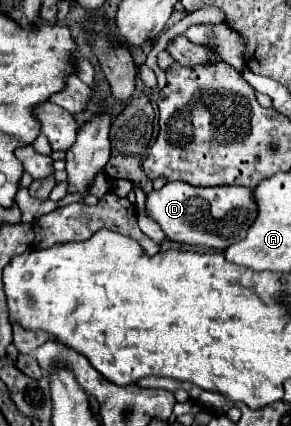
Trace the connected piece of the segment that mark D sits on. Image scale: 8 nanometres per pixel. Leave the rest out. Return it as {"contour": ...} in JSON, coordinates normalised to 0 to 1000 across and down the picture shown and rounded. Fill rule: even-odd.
{"contour":[[[584,425],[557,444],[522,444],[502,458],[502,505],[522,509],[598,570],[770,589],[845,556],[866,514],[880,514],[880,481],[866,448],[845,439],[667,439],[632,425]]]}

